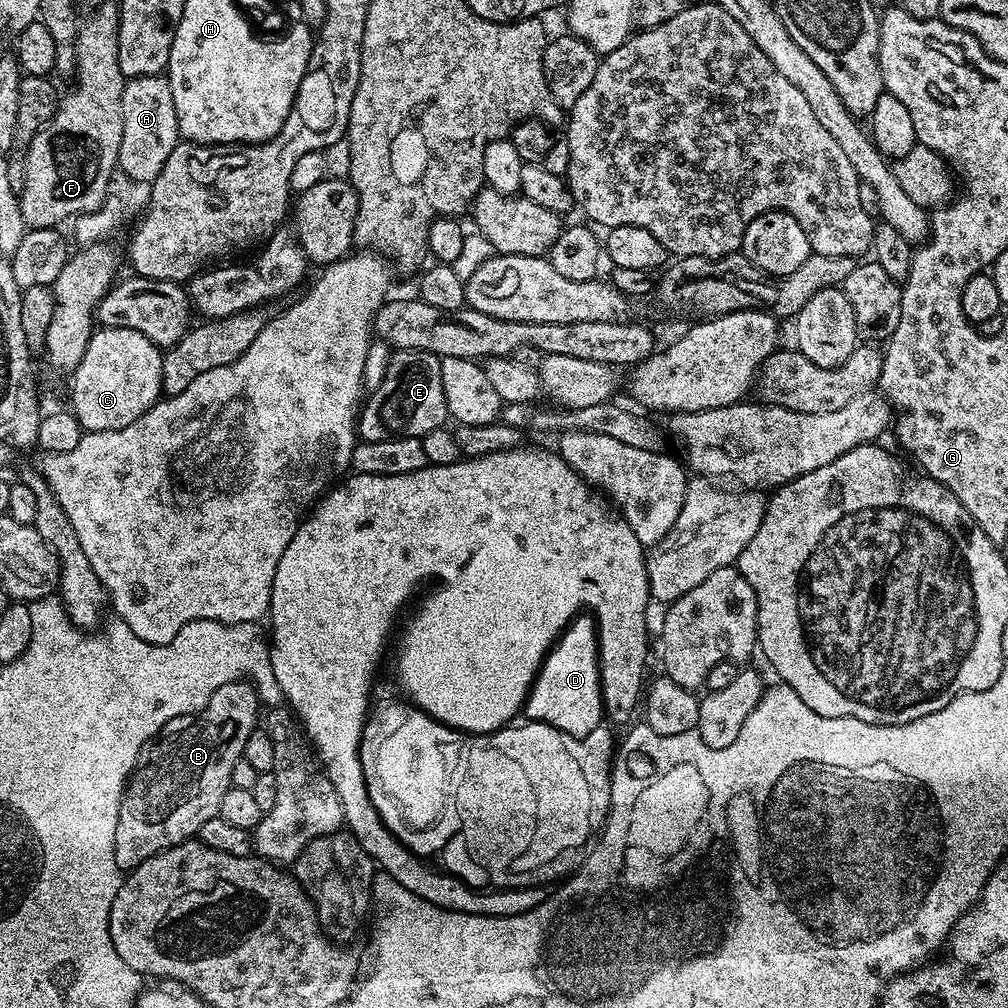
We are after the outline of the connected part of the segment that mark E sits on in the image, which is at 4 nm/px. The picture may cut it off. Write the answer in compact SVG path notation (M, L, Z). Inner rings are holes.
M413 348L393 351L386 366L386 378L371 389L358 412L358 436L366 442L382 442L395 436L419 436L445 427L449 419L446 394L442 390L441 357Z

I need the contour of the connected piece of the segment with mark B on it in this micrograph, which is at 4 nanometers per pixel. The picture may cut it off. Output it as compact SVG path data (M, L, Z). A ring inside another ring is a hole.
M242 679L230 682L226 686L218 686L218 690L214 690L210 702L202 711L197 712L195 716L179 716L170 722L166 722L163 732L156 739L150 740L144 745L143 750L140 751L140 756L136 759L136 767L132 769L132 774L129 776L127 784L124 785L124 793L120 799L120 809L118 810L118 830L114 830L114 858L122 870L137 868L142 862L146 862L146 858L164 852L168 848L174 847L175 844L182 844L185 840L193 839L199 833L202 822L210 822L210 818L220 814L222 798L226 795L226 790L232 787L230 773L234 771L234 762L241 760L244 755L246 738L250 738L250 734L257 731L258 728L256 711L262 708L262 701L257 689L253 685L251 688L248 684L251 683L247 679Z

